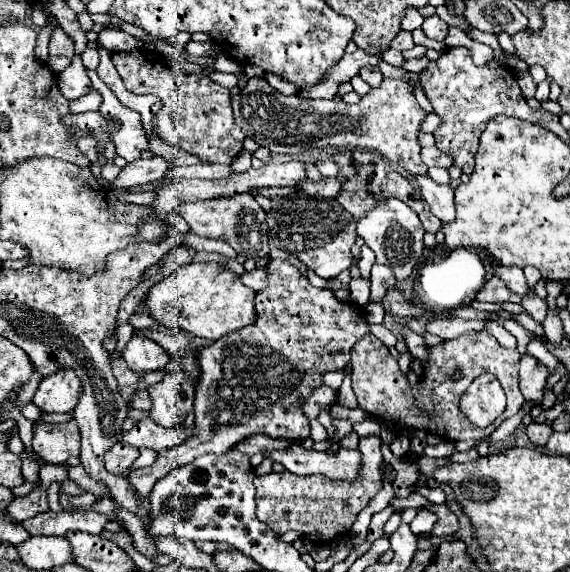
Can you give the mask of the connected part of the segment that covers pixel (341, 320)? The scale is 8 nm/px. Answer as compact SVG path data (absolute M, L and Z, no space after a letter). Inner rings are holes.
M270 260L268 262L268 288L256 292L254 306L256 306L256 322L222 336L220 340L212 342L210 346L200 350L200 370L202 376L194 384L196 398L194 398L194 414L196 414L196 428L198 434L184 444L158 452L158 458L152 466L132 470L128 474L128 484L132 486L134 494L140 498L148 498L154 484L164 478L172 468L192 462L196 456L214 452L224 454L236 442L252 434L268 434L272 438L308 438L310 426L308 418L302 410L306 398L322 386L322 374L346 370L350 362L350 348L370 334L368 320L364 318L364 310L350 302L340 302L334 292L314 288L304 274L300 274L290 262Z

